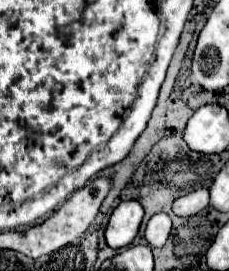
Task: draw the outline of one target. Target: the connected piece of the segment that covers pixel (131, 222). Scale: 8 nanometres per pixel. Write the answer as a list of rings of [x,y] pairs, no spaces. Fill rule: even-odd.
[[[122,201],[110,215],[108,227],[104,231],[108,247],[112,249],[128,247],[140,229],[142,217],[144,217],[144,209],[138,201]]]

